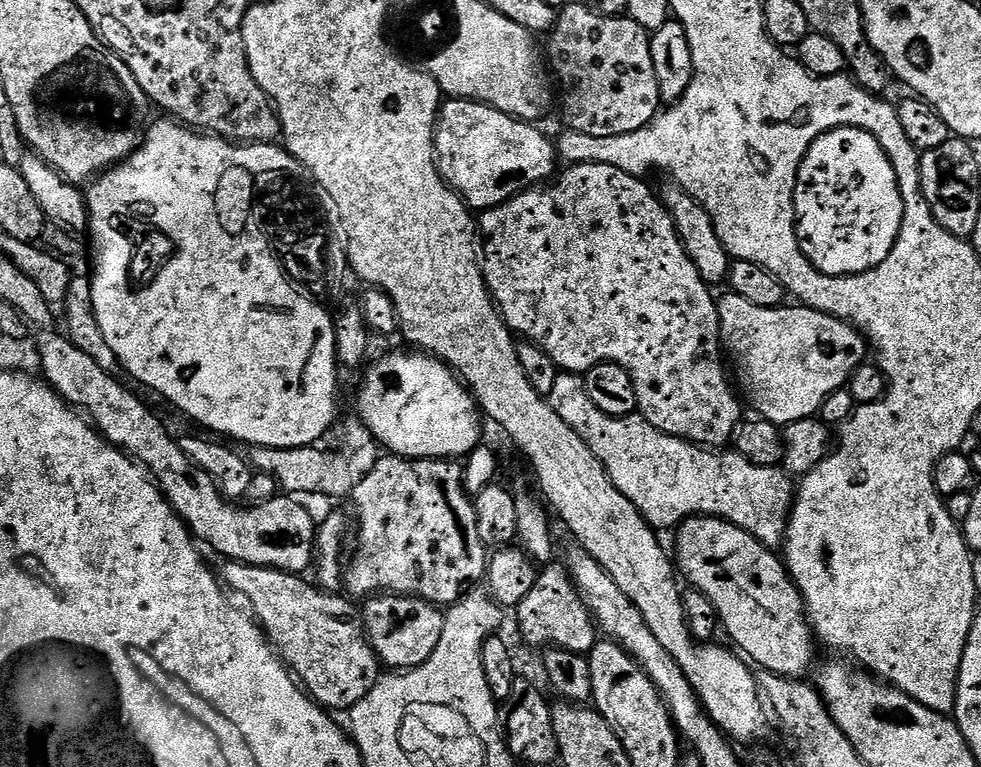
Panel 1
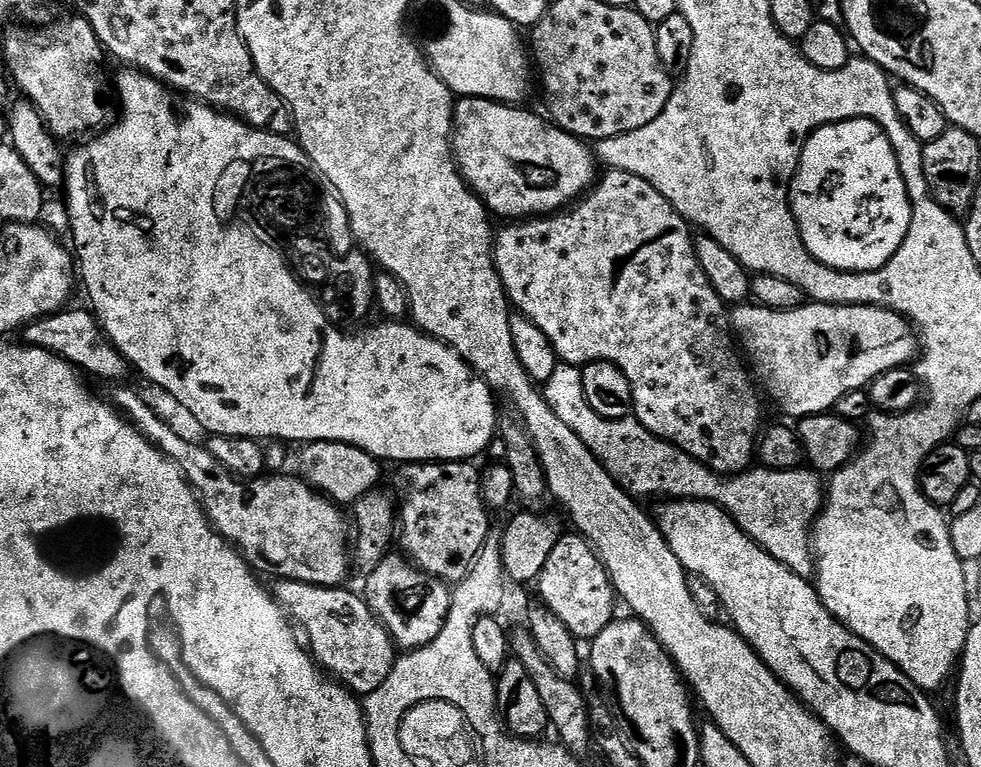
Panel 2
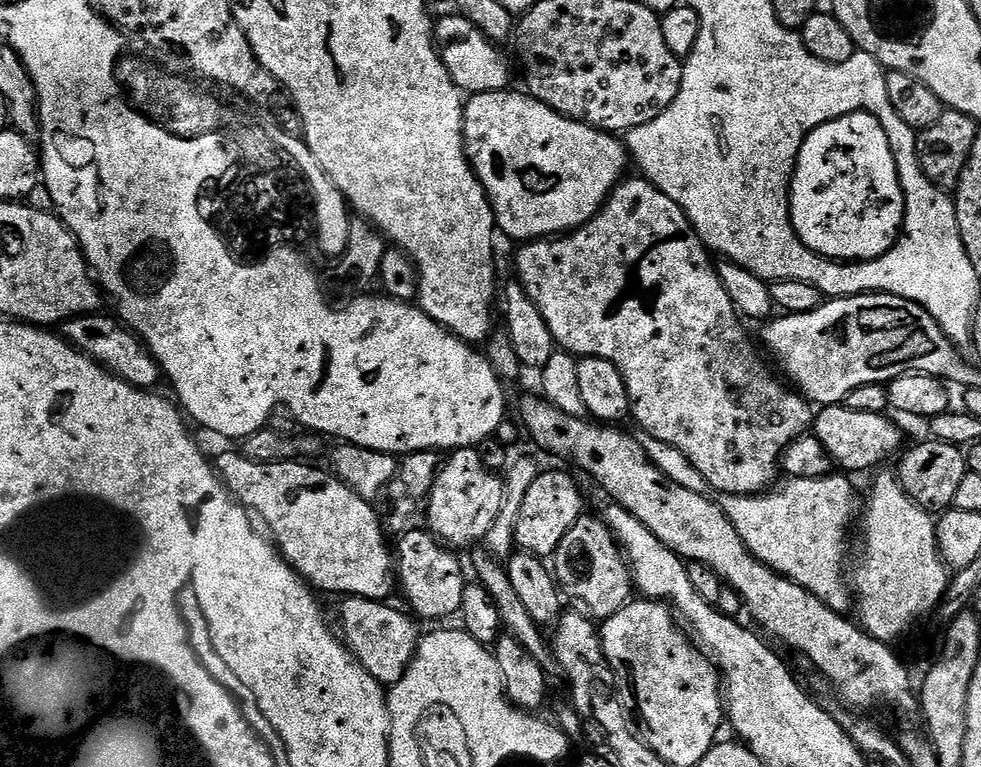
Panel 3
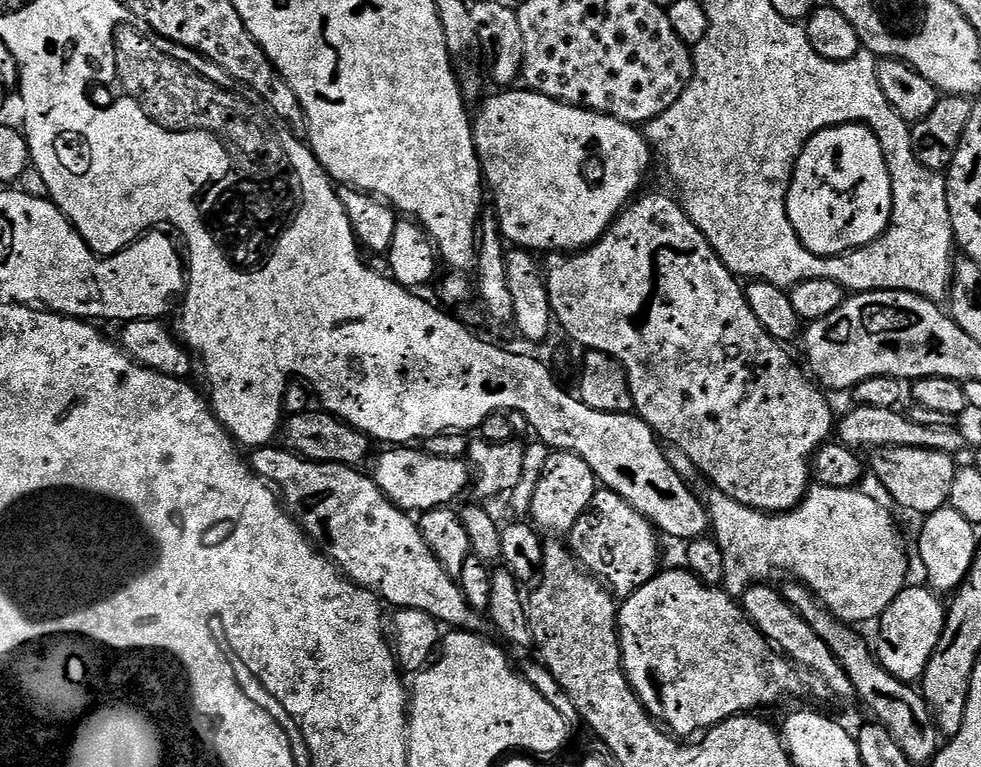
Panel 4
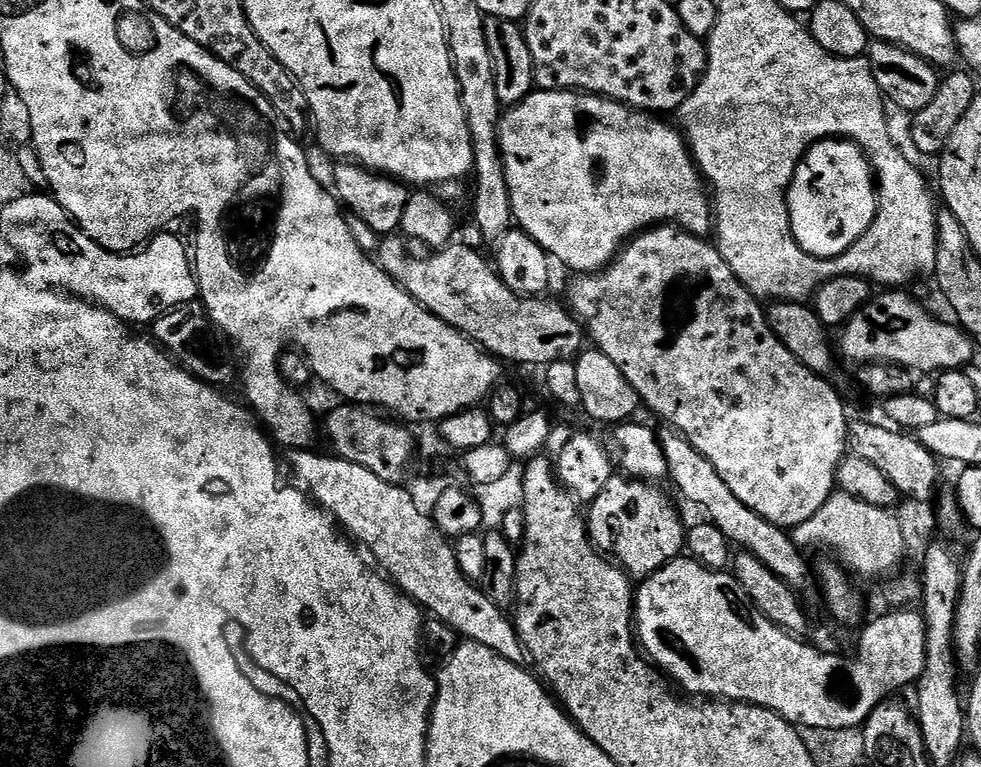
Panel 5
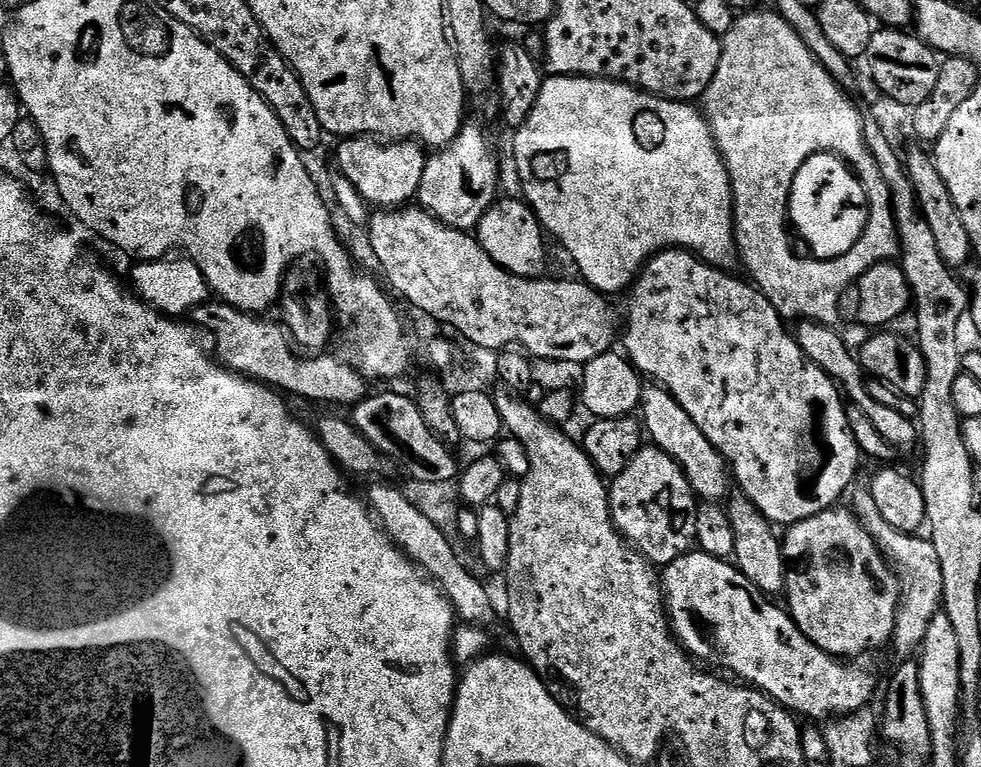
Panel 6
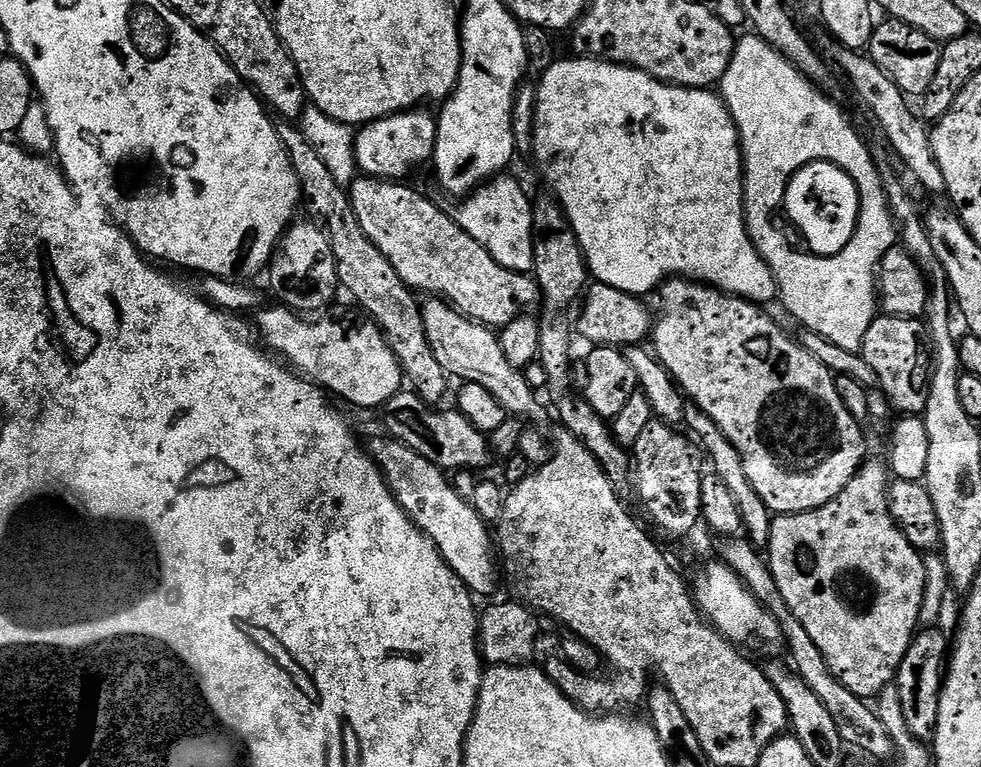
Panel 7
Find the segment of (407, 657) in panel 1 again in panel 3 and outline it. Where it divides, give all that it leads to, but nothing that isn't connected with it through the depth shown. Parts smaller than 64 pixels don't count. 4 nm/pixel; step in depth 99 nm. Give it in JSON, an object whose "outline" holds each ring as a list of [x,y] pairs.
{"outline":[[[421,528],[413,532],[405,531],[400,545],[395,545],[394,564],[398,569],[398,588],[404,591],[408,599],[407,607],[421,621],[444,620],[447,616],[456,616],[463,606],[463,590],[466,585],[464,568],[456,557],[459,555],[451,547],[441,543],[431,531]]]}

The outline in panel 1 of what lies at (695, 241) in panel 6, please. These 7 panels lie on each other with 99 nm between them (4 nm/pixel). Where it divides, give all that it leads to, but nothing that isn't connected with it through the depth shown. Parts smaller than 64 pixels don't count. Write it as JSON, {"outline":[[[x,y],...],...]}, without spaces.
{"outline":[[[445,99],[440,106],[440,115],[436,118],[436,166],[445,182],[460,193],[469,209],[497,208],[519,192],[543,185],[547,181],[544,179],[557,171],[558,153],[555,143],[551,139],[548,141],[536,128],[535,123],[507,116],[502,110],[488,103],[480,103],[479,100]]]}

